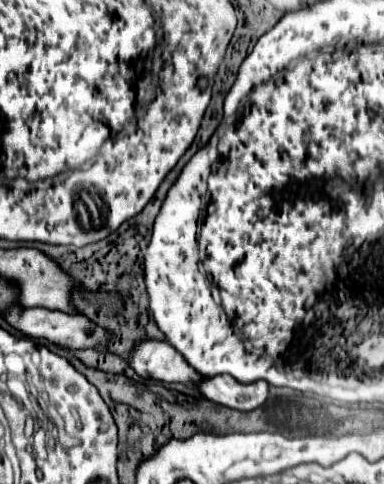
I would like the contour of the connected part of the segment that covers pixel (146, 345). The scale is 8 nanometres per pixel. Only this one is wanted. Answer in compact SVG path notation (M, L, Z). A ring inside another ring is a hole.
M141 341L135 345L127 361L145 379L183 383L189 387L195 387L205 379L167 341Z

